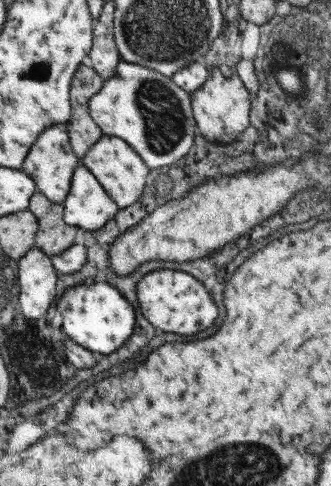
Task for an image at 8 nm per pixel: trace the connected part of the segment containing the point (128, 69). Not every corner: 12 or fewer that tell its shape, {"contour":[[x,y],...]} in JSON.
{"contour":[[121,61],[88,103],[149,169],[195,143],[190,94]]}

